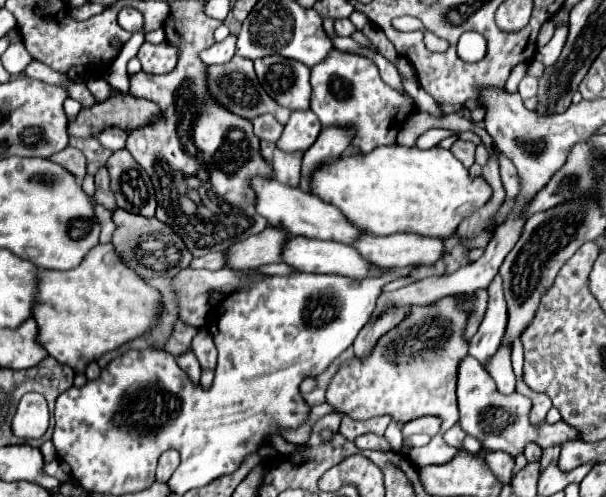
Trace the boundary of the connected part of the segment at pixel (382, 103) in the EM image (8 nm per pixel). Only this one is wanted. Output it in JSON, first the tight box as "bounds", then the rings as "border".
{"bounds":[311,48,413,152],"border":[[[337,48],[331,50],[327,60],[315,64],[311,68],[311,110],[319,116],[323,126],[355,126],[357,134],[351,142],[359,148],[359,152],[371,152],[383,144],[395,144],[397,132],[403,126],[405,118],[413,112],[411,98],[389,88],[375,66],[375,62],[367,56],[341,52]]]}

